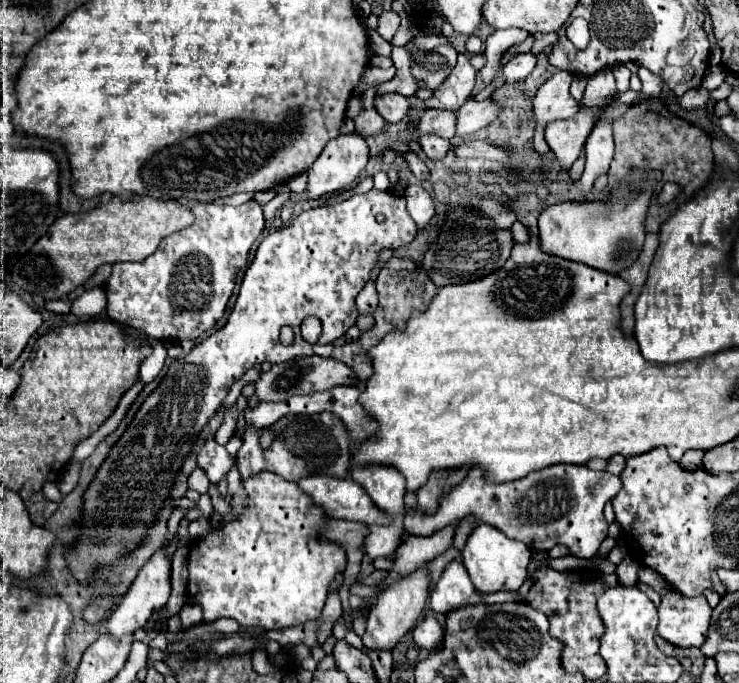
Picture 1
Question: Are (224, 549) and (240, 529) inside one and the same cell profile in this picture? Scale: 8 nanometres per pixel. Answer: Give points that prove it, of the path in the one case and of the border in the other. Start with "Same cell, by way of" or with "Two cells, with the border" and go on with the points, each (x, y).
Same cell, by way of (234, 540)

